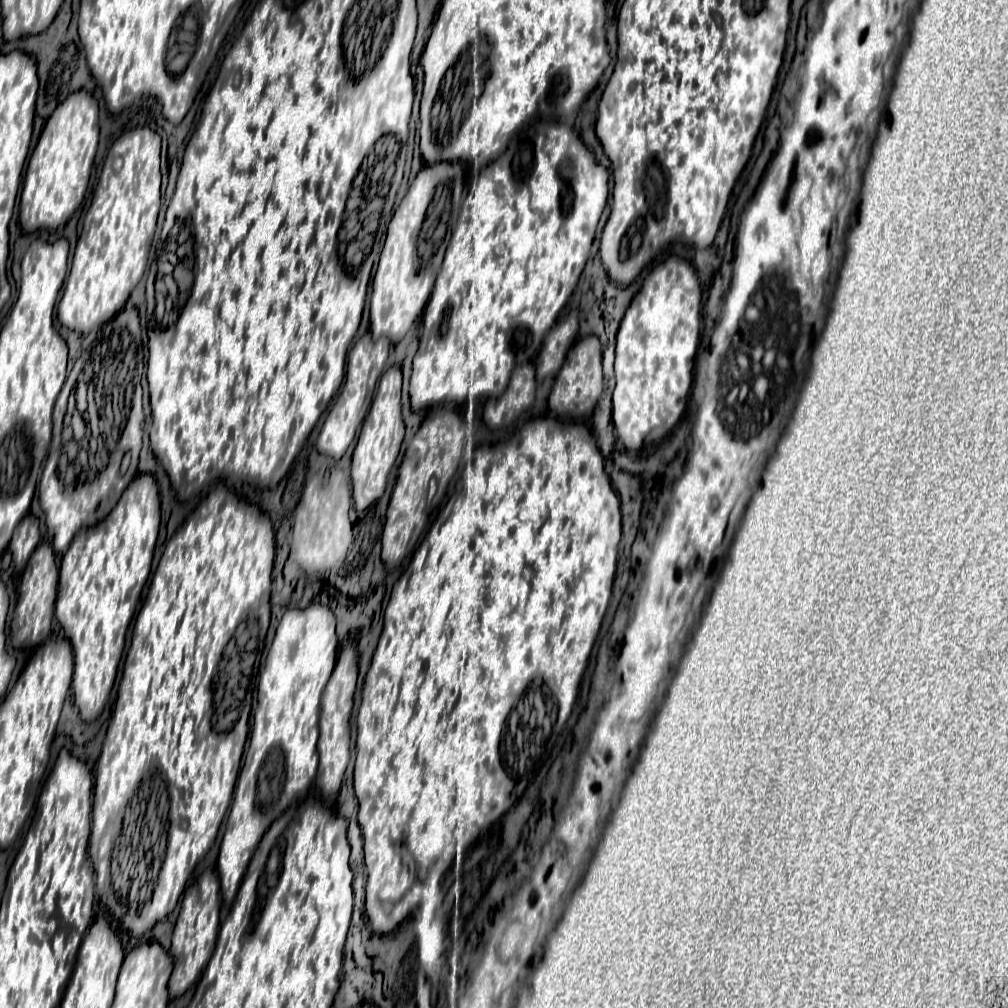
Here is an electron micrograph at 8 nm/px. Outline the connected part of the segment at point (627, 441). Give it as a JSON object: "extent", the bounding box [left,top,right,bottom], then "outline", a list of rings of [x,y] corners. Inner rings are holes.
{"extent":[612,256,702,450],"outline":[[[670,256],[662,266],[654,268],[646,276],[642,290],[630,302],[616,340],[616,386],[612,394],[614,426],[618,440],[626,450],[642,450],[646,442],[664,440],[680,422],[694,380],[694,358],[700,338],[700,308],[702,290],[696,272],[686,260],[676,256]]]}

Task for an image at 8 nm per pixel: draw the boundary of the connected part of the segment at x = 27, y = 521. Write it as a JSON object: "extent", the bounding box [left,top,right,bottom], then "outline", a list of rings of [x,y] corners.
{"extent":[10,514,40,574],"outline":[[[28,514],[18,528],[14,530],[12,542],[10,542],[10,552],[12,552],[12,564],[16,574],[24,572],[24,566],[28,564],[28,558],[32,556],[32,550],[40,544],[40,530],[38,530],[38,520]]]}

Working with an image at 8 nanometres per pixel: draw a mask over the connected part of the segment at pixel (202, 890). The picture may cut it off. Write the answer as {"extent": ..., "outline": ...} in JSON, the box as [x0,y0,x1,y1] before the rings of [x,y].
{"extent":[170,870,220,998],"outline":[[[206,870],[198,882],[194,882],[182,898],[182,910],[178,916],[178,922],[174,926],[172,934],[172,958],[174,958],[174,970],[170,976],[170,998],[182,996],[192,984],[196,984],[202,978],[202,972],[212,956],[212,950],[216,948],[218,928],[220,926],[220,882],[216,872]]]}

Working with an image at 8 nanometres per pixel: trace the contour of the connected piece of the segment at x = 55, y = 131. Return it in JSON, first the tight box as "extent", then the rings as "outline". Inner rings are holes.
{"extent":[20,90,100,232],"outline":[[[78,90],[70,94],[48,118],[42,136],[38,140],[38,146],[28,162],[28,170],[24,176],[24,188],[22,188],[22,202],[20,202],[20,224],[24,232],[36,232],[40,228],[44,230],[56,230],[64,226],[72,214],[78,210],[78,206],[84,200],[88,182],[90,182],[90,168],[96,156],[98,148],[98,136],[100,136],[100,126],[98,126],[98,102],[92,94],[86,90]]]}

